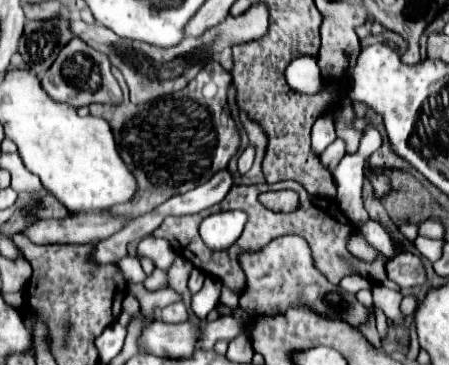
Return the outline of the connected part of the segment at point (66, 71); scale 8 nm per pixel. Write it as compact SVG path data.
M73 38L59 52L57 60L53 62L53 66L45 72L45 76L41 80L41 86L49 94L49 98L53 98L55 102L65 102L65 104L69 104L73 108L89 106L93 102L121 104L121 100L123 100L121 88L119 88L117 80L111 74L109 56L99 52L99 50L93 50L91 46L87 46L79 38Z

